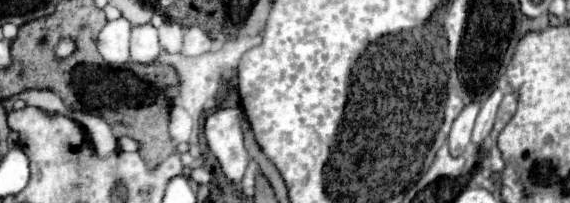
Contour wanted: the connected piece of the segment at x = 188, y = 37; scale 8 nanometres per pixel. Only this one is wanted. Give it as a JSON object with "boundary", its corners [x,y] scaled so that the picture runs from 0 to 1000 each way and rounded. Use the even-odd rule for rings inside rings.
{"boundary":[[[326,133],[323,143],[319,271],[326,271],[326,281],[354,271],[354,261],[361,261],[368,241],[368,222],[372,222],[368,182],[351,133]]]}

